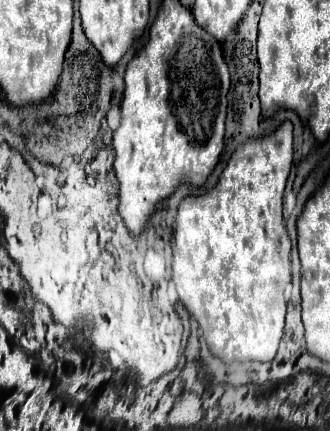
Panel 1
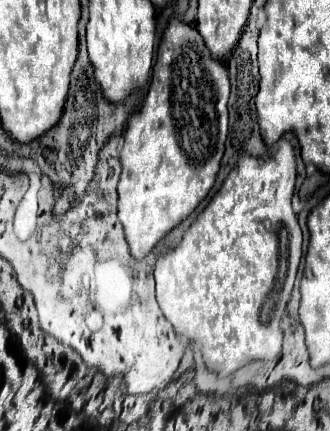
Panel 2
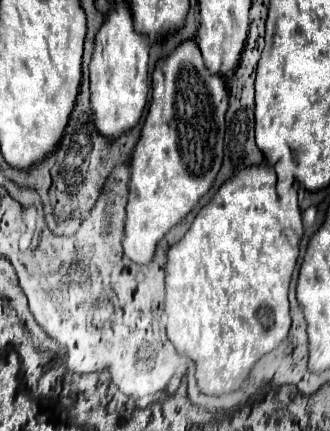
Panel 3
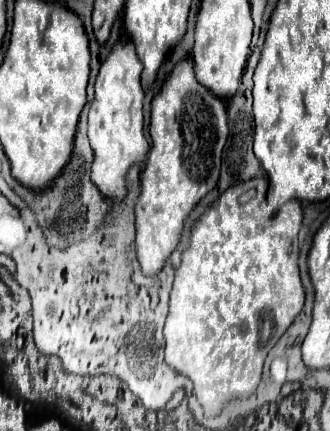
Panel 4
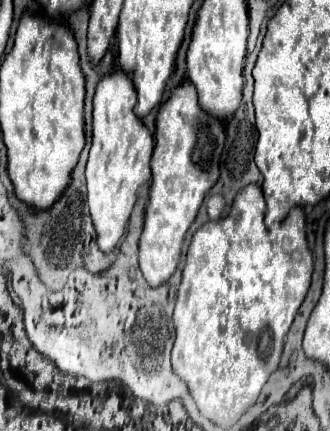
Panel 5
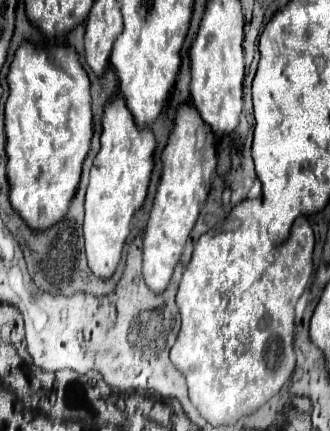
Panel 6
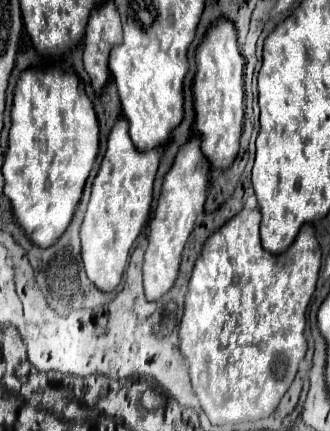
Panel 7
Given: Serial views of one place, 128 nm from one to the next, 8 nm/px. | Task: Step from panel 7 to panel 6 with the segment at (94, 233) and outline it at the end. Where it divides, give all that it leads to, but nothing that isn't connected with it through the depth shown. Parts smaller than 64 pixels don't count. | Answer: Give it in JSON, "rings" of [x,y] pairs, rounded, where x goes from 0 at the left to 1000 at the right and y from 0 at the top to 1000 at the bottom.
{"rings":[[[352,223],[315,255],[303,353],[285,367],[273,427],[261,441],[261,501],[255,501],[255,580],[267,617],[285,640],[339,645],[400,529],[412,492],[430,483],[448,450],[448,427],[467,390],[473,320],[461,302],[424,306],[376,251],[376,232]]]}

